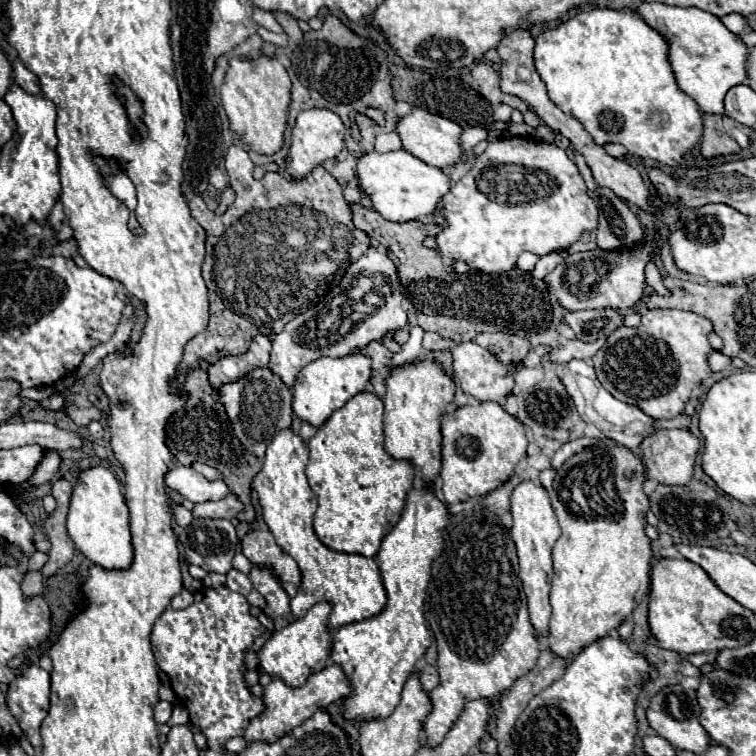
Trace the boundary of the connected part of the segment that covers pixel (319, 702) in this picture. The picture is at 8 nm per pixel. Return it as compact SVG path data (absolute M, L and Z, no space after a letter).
M331 665L319 673L313 673L307 683L299 689L291 689L287 687L283 681L271 681L265 691L263 691L263 705L265 709L259 713L259 717L255 717L251 721L251 725L245 729L245 741L247 743L255 743L255 741L263 741L263 743L275 743L277 739L285 737L287 733L291 733L295 727L299 727L303 721L307 721L309 717L313 717L315 711L319 711L321 707L327 707L331 703L335 703L337 699L349 695L349 685L347 679L343 675L343 671L337 665Z

